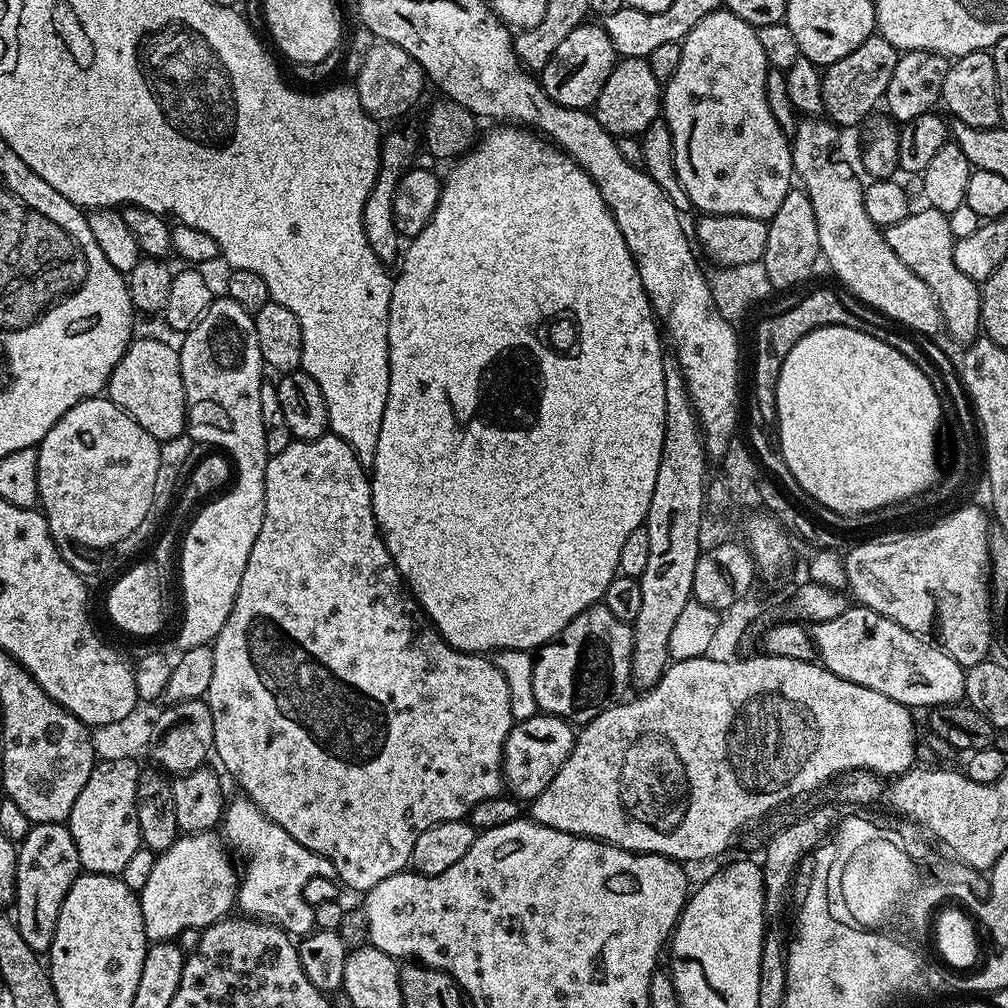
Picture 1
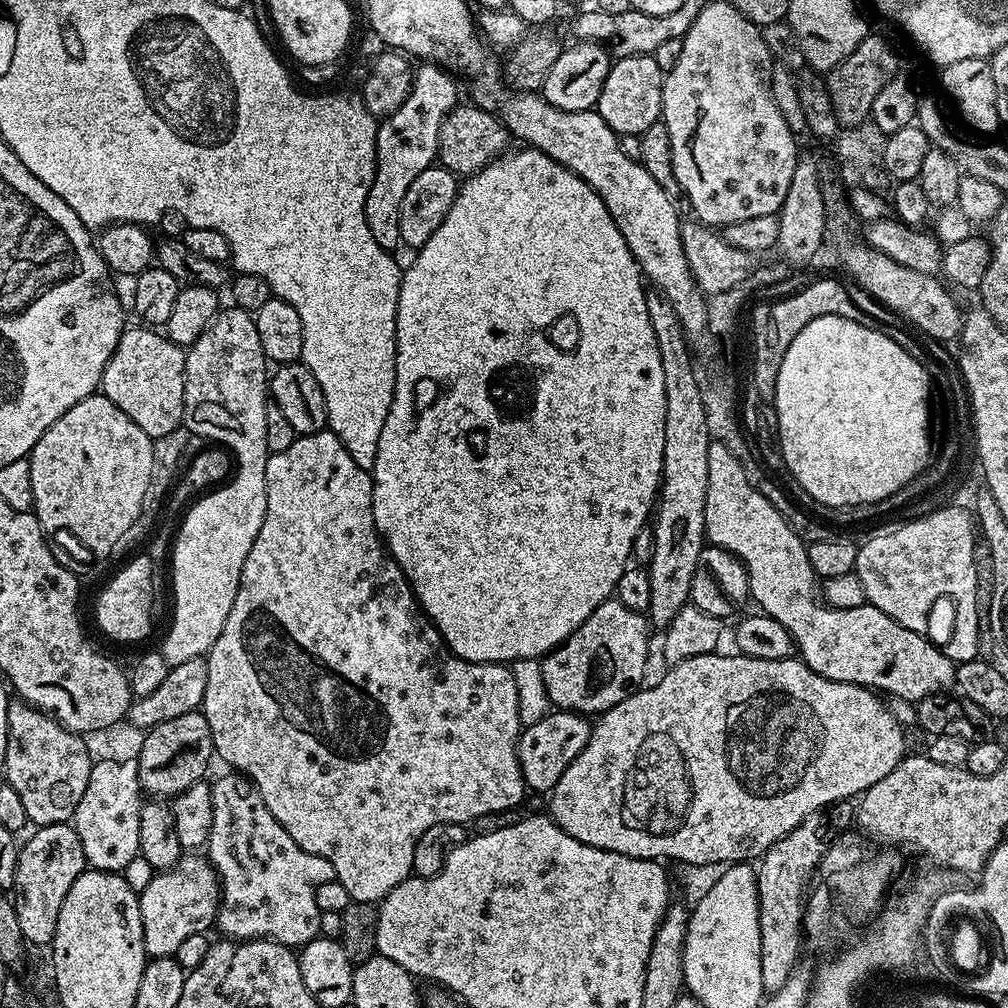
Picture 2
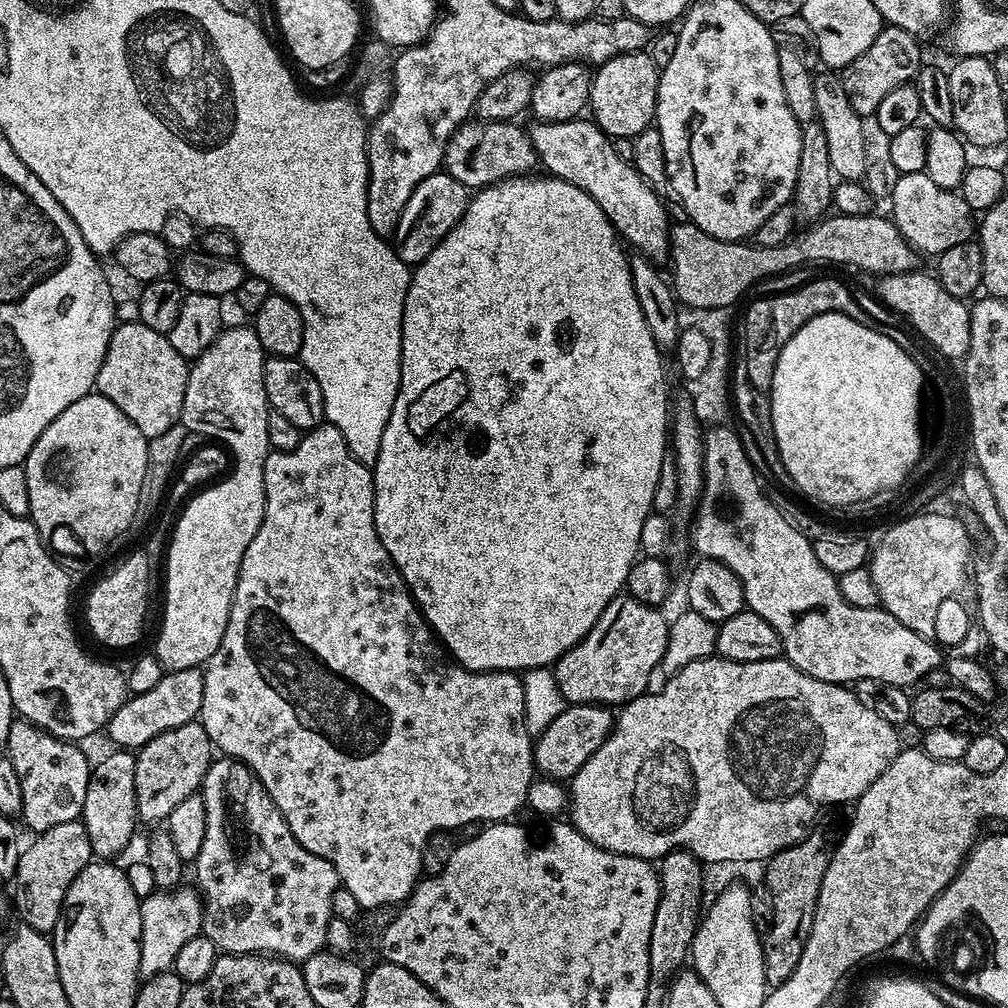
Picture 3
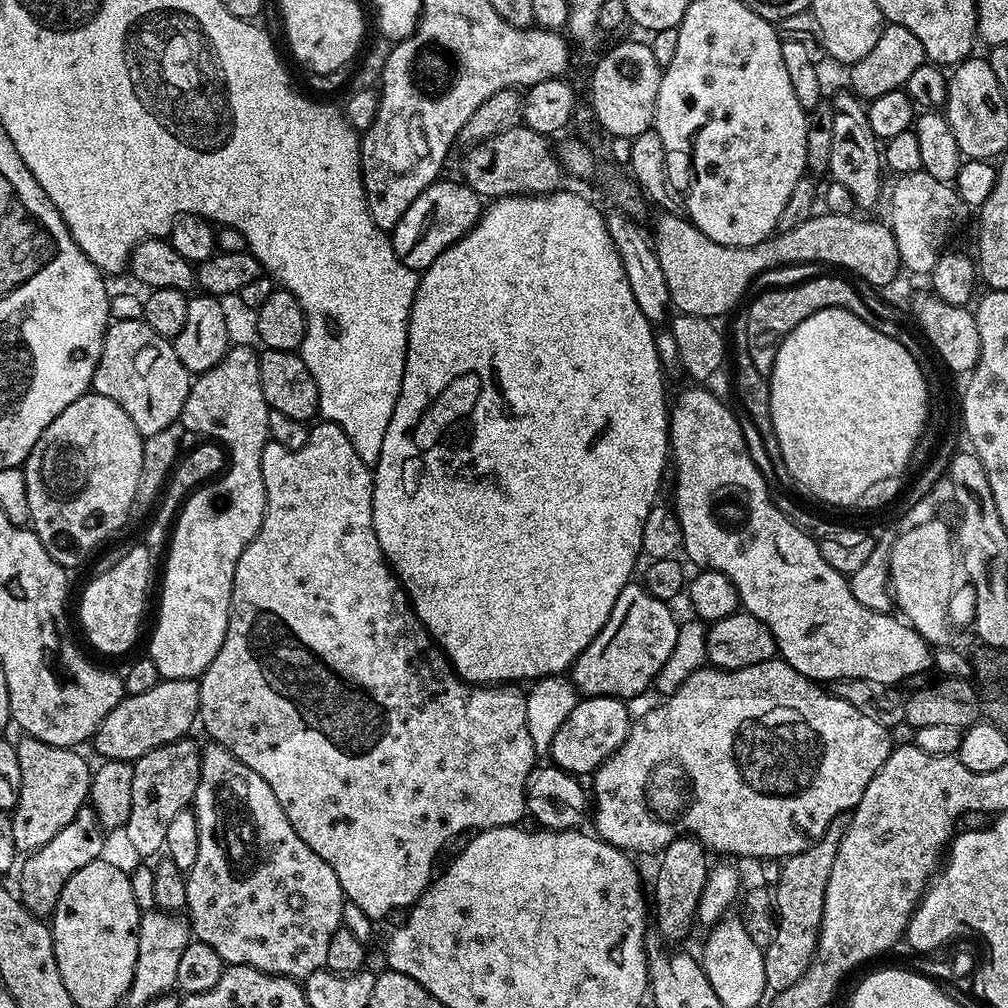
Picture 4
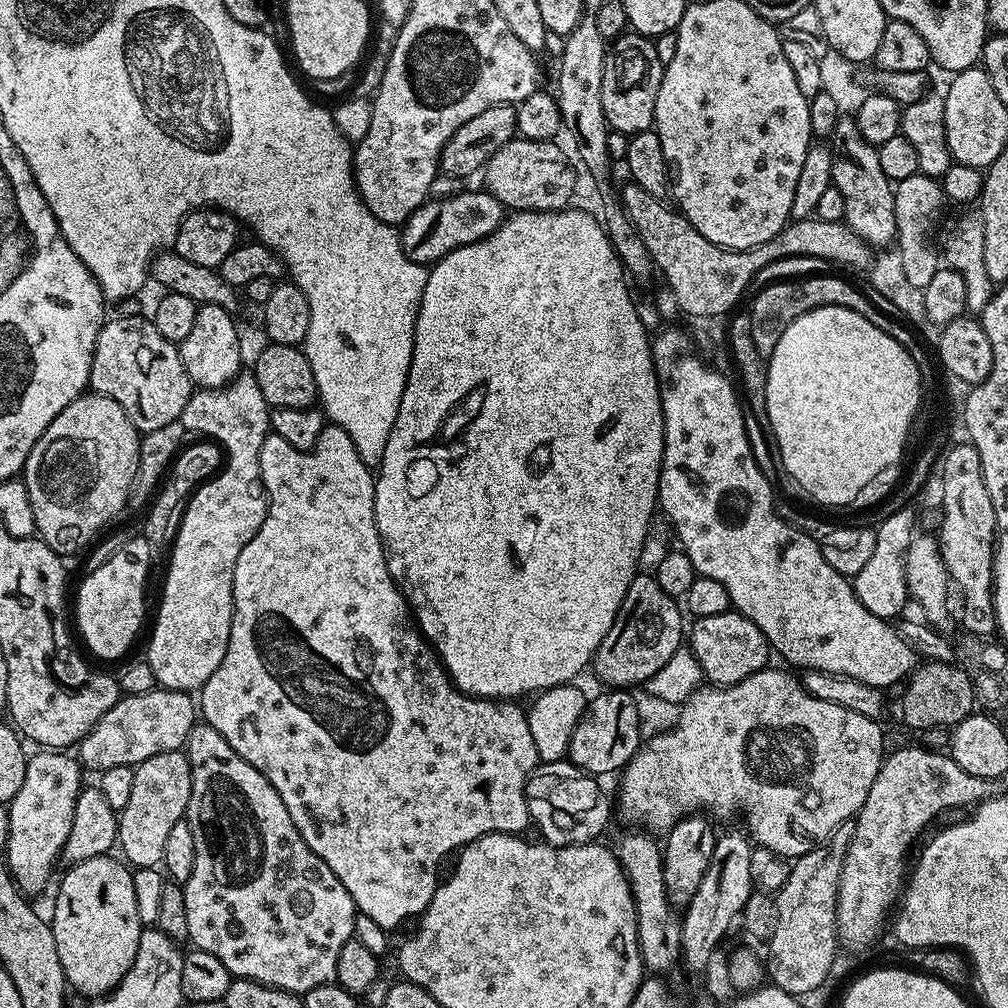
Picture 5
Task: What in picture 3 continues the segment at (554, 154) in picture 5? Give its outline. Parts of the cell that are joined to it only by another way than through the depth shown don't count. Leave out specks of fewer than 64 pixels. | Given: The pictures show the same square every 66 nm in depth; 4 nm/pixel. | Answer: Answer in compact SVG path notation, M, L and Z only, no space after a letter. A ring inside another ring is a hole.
M507 120L464 121L444 148L443 169L470 190L479 190L500 180L531 173L539 160L531 135L526 128L518 125L515 121Z

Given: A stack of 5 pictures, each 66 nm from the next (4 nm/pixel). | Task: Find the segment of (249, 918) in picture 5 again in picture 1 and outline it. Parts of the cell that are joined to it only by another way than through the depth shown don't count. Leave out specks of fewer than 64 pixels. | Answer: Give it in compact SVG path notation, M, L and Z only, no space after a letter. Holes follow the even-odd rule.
M243 794L237 795L237 797L237 800L229 799L227 801L222 821L223 843L237 857L240 855L244 859L244 872L242 868L242 875L239 877L236 889L236 904L244 911L241 913L245 917L266 924L274 924L293 938L303 938L316 928L314 907L308 905L303 898L303 887L306 882L310 881L310 878L336 880L337 874L334 866L326 858L306 850L306 846L302 846L297 840L290 838L290 834L286 834L286 830L282 830L282 826L278 826L273 820L266 818L266 814L262 814L262 810L258 810L258 806L253 800L249 800Z

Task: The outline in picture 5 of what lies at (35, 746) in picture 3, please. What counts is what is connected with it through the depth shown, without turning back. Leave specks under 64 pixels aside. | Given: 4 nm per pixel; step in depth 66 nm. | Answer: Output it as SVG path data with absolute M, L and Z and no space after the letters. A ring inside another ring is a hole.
M40 750L37 752L40 752L37 756L29 755L26 778L22 781L22 790L18 790L18 794L14 794L14 798L8 804L8 813L10 814L10 834L6 845L8 868L12 871L12 879L15 880L16 885L29 898L35 898L47 886L56 859L58 861L61 859L64 843L70 834L70 826L74 822L76 799L82 787L82 781L80 781L82 765L75 755L64 750Z

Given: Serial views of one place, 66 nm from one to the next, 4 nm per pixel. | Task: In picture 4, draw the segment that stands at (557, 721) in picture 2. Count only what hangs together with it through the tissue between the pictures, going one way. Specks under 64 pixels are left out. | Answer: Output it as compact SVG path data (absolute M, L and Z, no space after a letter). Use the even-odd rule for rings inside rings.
M584 696L577 699L574 710L570 710L570 718L566 718L566 722L558 728L558 734L554 734L551 763L577 778L595 773L624 745L632 729L634 716L628 713L624 704L627 703L619 696Z

